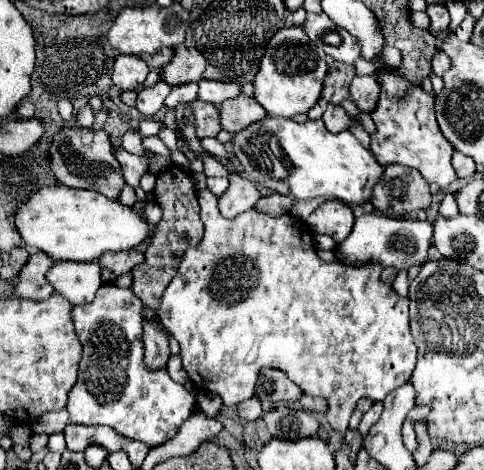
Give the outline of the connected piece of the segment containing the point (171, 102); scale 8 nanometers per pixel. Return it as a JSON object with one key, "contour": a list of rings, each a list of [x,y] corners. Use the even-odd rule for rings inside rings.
{"contour":[[[181,84],[181,86],[173,86],[171,94],[165,100],[167,108],[177,108],[179,104],[189,104],[197,98],[197,84]]]}

